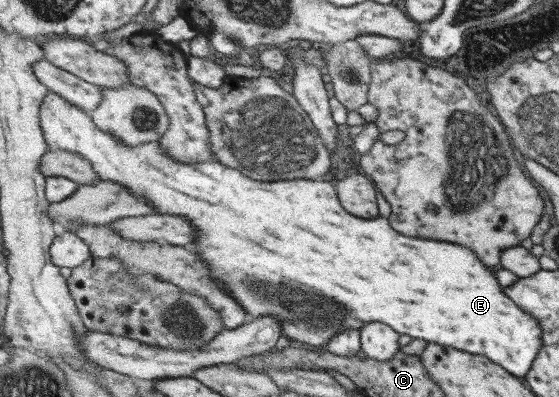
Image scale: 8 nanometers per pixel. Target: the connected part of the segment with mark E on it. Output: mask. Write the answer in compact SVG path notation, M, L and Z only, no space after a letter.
M49 91L41 106L41 127L43 128L46 142L50 150L67 150L68 152L77 152L84 158L87 158L97 172L102 181L112 181L124 185L126 189L131 190L136 196L145 198L149 204L155 207L160 214L177 214L185 216L194 226L198 228L198 238L196 238L196 250L198 254L208 262L214 278L228 290L228 292L242 305L243 310L251 315L252 320L261 318L261 316L277 316L283 328L283 334L310 346L327 346L327 344L340 334L345 328L355 328L361 330L371 322L382 322L391 326L396 332L406 334L412 338L421 338L427 342L435 342L449 347L456 347L458 350L470 352L472 354L487 356L496 364L503 366L508 372L517 377L524 378L527 372L533 367L537 354L541 351L543 345L543 330L541 324L535 316L524 312L514 300L508 298L502 290L504 286L498 284L495 272L491 272L478 260L478 255L467 246L460 244L448 244L448 242L436 242L436 240L422 240L422 238L410 238L394 230L389 221L389 217L378 216L376 218L366 218L354 216L342 208L338 202L338 192L336 186L330 182L322 180L282 180L276 182L260 182L252 180L252 177L244 176L241 170L227 167L216 158L208 162L186 164L177 161L173 156L165 153L159 141L134 145L127 145L122 139L115 137L108 131L103 131L93 119L91 112L76 106L73 102L62 98L59 94Z

